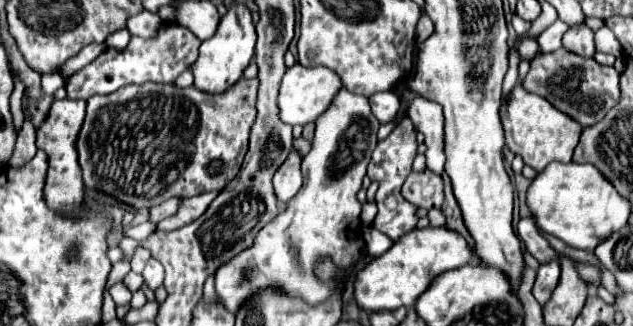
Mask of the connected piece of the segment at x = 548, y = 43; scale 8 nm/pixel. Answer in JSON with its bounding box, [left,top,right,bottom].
[537,20,569,52]

